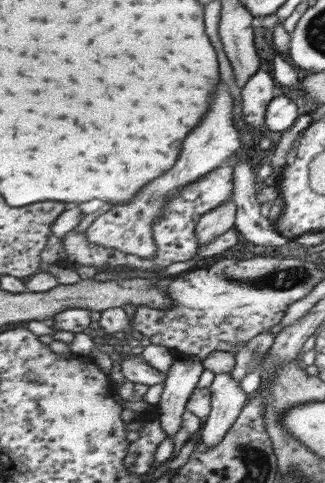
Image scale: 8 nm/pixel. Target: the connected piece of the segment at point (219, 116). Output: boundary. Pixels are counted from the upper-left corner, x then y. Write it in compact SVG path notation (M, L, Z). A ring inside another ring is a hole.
M219 83L213 103L209 107L209 113L203 117L203 123L195 131L191 131L191 137L187 143L183 143L183 155L179 157L179 163L167 171L167 175L155 179L155 183L149 183L143 193L135 197L133 203L127 205L115 205L111 211L106 211L97 217L85 230L91 243L97 243L107 249L119 249L129 255L137 255L141 259L153 259L157 257L157 244L155 244L154 227L152 223L158 215L162 214L168 201L182 188L196 182L204 175L211 173L223 165L223 161L234 159L234 153L241 147L241 134L233 121L233 97L225 83Z

